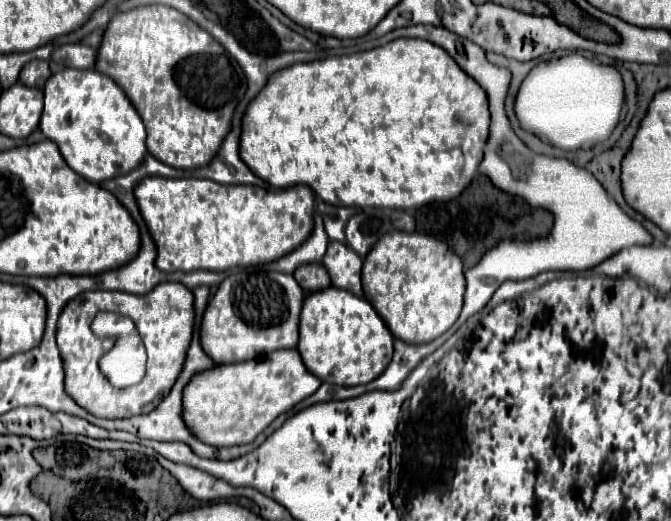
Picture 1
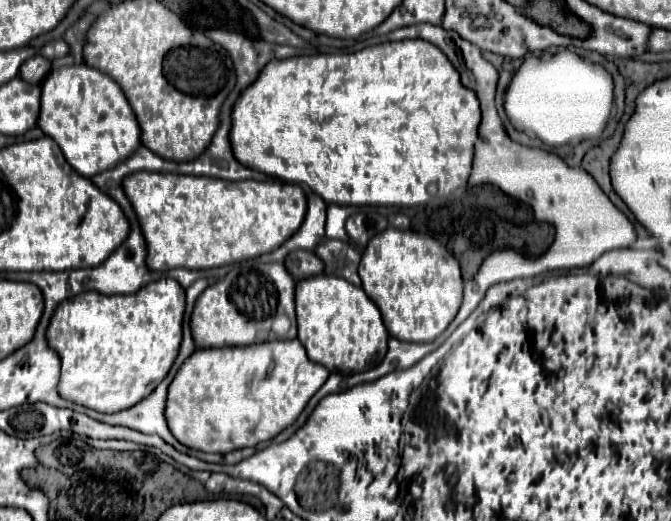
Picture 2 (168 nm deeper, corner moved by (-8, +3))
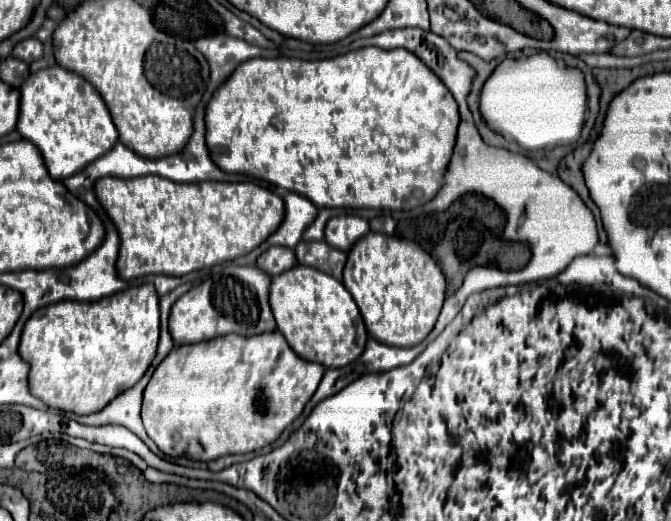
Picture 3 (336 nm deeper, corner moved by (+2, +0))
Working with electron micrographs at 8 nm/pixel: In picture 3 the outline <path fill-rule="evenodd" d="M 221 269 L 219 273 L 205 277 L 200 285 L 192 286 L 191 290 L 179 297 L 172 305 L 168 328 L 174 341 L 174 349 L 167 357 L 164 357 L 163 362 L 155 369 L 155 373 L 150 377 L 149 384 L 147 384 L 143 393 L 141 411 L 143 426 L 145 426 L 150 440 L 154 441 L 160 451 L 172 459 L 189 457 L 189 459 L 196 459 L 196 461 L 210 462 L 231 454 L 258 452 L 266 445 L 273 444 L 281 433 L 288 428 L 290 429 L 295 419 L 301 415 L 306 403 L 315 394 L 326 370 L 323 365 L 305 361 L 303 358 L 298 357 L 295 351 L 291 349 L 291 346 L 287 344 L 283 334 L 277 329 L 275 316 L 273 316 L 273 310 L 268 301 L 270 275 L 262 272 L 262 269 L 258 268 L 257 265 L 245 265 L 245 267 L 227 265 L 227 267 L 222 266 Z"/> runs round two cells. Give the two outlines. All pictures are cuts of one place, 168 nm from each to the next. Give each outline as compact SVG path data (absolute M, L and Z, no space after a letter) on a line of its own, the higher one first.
M227 265L227 267L222 266L221 269L219 273L205 277L200 285L192 286L191 290L179 297L172 305L168 328L174 346L197 344L231 333L251 337L252 335L278 331L275 316L273 316L273 310L268 301L271 276L262 272L262 269L257 265L245 265L245 267Z
M279 330L272 333L252 335L251 337L231 333L230 335L216 337L210 341L203 341L197 344L174 346L171 353L164 357L163 362L155 369L155 373L150 377L149 384L147 384L143 393L141 411L143 426L145 426L150 440L154 441L160 451L172 459L189 457L189 459L196 459L196 461L210 462L231 454L245 454L250 451L258 452L266 445L273 444L281 433L291 428L295 419L303 412L306 403L315 394L325 370L323 365L305 361L303 358L298 357Z

